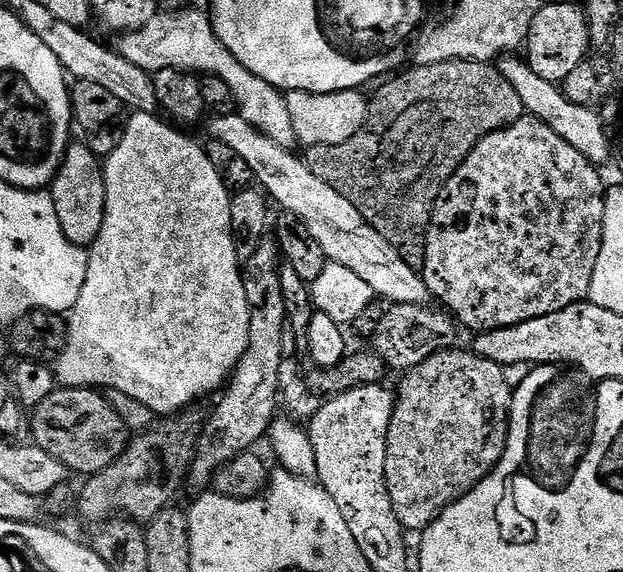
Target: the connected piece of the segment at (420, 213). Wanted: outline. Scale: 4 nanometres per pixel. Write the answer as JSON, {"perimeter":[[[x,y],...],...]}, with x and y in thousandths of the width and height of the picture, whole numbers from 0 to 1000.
{"perimeter":[[[782,107],[663,114],[652,128],[629,135],[596,170],[583,222],[576,222],[557,250],[498,253],[488,262],[486,280],[507,309],[525,320],[525,327],[538,327],[538,334],[544,334],[544,341],[551,341],[551,348],[557,348],[557,355],[563,355],[570,369],[576,369],[576,376],[583,376],[583,383],[589,383],[589,390],[596,390],[596,397],[602,397],[602,404],[634,432],[660,469],[676,474],[682,467],[689,386],[711,327],[777,240],[825,219],[839,201],[839,192],[827,152],[807,138],[796,112]]]}

